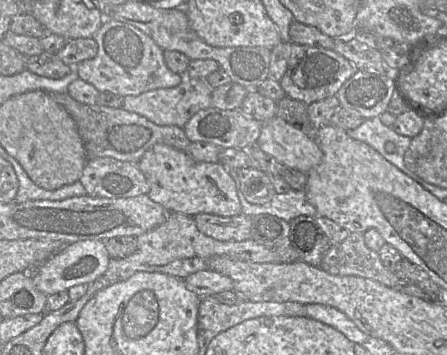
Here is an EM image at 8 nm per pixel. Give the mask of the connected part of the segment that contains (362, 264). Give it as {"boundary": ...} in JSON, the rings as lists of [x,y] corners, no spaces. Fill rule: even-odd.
{"boundary":[[[350,232],[342,242],[331,245],[318,267],[331,275],[368,278],[391,288],[398,281],[382,264],[378,252],[366,246],[362,233]]]}

